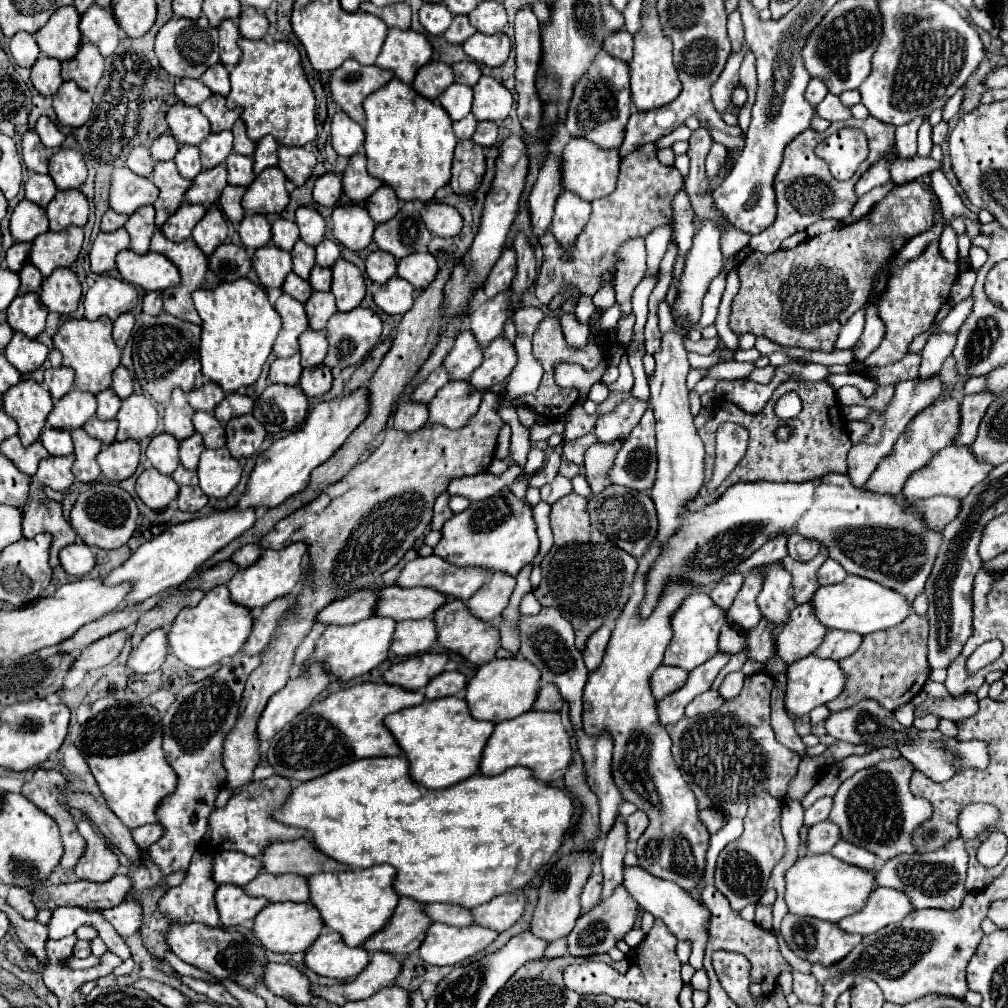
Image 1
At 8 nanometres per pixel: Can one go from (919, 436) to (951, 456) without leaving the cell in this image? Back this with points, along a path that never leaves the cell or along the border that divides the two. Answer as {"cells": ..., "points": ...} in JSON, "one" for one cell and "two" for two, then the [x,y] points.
{"cells":"two","points":[[901,499],[901,492],[907,478],[913,472],[926,466],[932,460],[935,452],[940,452],[943,448],[954,445]]}

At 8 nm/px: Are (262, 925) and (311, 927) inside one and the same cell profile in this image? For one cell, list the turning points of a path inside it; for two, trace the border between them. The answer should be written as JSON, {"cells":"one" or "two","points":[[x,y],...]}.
{"cells":"one","points":[[287,924]]}

